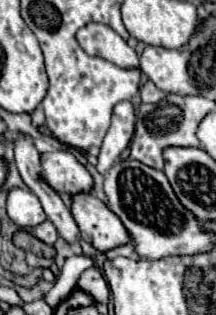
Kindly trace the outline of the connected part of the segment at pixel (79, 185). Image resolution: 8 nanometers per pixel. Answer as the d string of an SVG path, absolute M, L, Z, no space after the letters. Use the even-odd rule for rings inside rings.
M68 150L46 152L42 154L40 162L42 162L42 180L56 192L76 194L88 192L92 188L92 176Z

